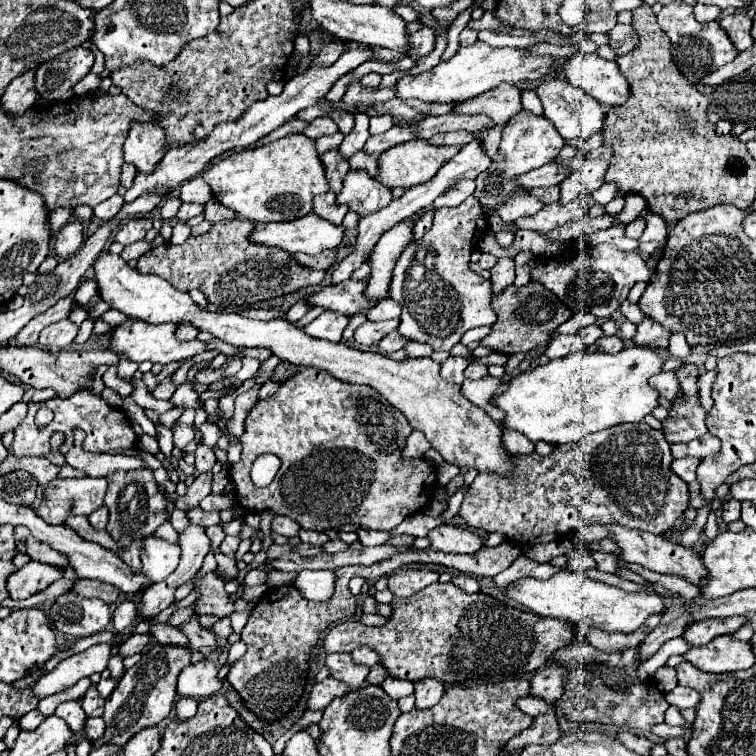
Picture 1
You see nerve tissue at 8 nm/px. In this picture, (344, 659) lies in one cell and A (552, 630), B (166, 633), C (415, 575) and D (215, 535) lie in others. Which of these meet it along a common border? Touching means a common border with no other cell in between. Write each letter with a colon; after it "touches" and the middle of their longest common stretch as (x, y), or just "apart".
A: touches (339, 652)
B: apart
C: apart
D: apart

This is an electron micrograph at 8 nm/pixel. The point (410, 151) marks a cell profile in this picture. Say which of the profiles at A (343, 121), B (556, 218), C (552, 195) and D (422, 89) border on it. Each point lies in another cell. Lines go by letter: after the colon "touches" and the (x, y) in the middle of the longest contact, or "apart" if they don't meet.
A: apart
B: apart
C: apart
D: apart

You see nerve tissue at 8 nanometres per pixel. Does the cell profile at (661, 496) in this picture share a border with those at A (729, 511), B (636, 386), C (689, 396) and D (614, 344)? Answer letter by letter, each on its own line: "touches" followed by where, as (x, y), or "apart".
A: apart
B: touches (599, 430)
C: touches (664, 437)
D: apart

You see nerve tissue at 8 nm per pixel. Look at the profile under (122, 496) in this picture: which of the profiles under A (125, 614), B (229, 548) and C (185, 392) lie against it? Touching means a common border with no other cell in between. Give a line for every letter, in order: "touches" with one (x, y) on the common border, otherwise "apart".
A: apart
B: apart
C: apart

